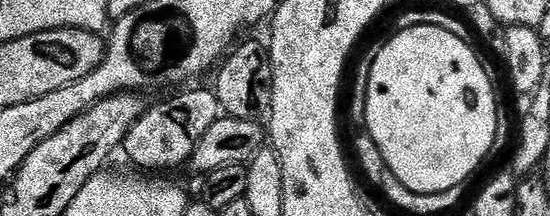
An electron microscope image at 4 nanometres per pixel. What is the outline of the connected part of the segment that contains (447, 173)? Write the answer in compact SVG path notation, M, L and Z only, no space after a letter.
M413 25L406 29L393 32L393 37L381 47L373 59L372 65L368 69L368 101L364 105L363 124L368 125L366 129L367 136L371 137L373 146L380 158L406 183L406 187L415 193L437 193L438 191L450 191L451 189L461 188L464 180L483 163L488 157L488 152L492 149L492 144L498 138L498 115L496 114L498 102L496 102L496 93L492 90L492 81L488 78L488 73L484 70L482 62L476 58L476 53L467 44L465 38L454 35L442 27L433 25Z

